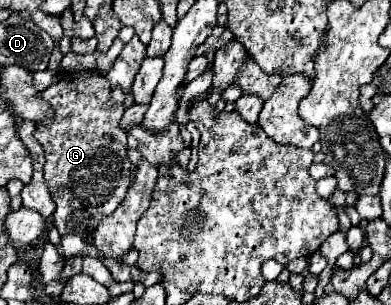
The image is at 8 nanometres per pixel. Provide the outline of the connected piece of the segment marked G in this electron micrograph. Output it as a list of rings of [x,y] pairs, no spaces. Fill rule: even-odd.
[[[97,71],[61,73],[61,81],[43,91],[55,111],[53,125],[37,125],[35,139],[45,149],[45,181],[57,203],[53,225],[61,235],[95,229],[125,199],[129,187],[127,133],[119,127],[125,95],[113,89]]]

